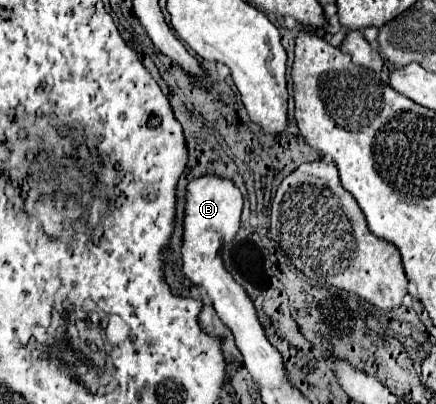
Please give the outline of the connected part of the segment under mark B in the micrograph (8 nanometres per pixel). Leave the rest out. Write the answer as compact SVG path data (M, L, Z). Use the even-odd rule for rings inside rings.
M202 176L188 184L186 218L184 218L184 246L182 246L184 268L182 270L194 284L202 286L206 290L206 294L210 296L220 320L232 330L232 334L236 338L236 346L240 348L240 352L244 356L244 364L246 364L248 372L252 374L252 378L258 384L266 384L266 388L284 388L286 384L292 386L290 374L282 362L282 354L268 342L252 298L234 280L234 276L226 270L224 260L220 256L224 238L234 238L238 234L242 204L244 204L242 192L226 178Z

